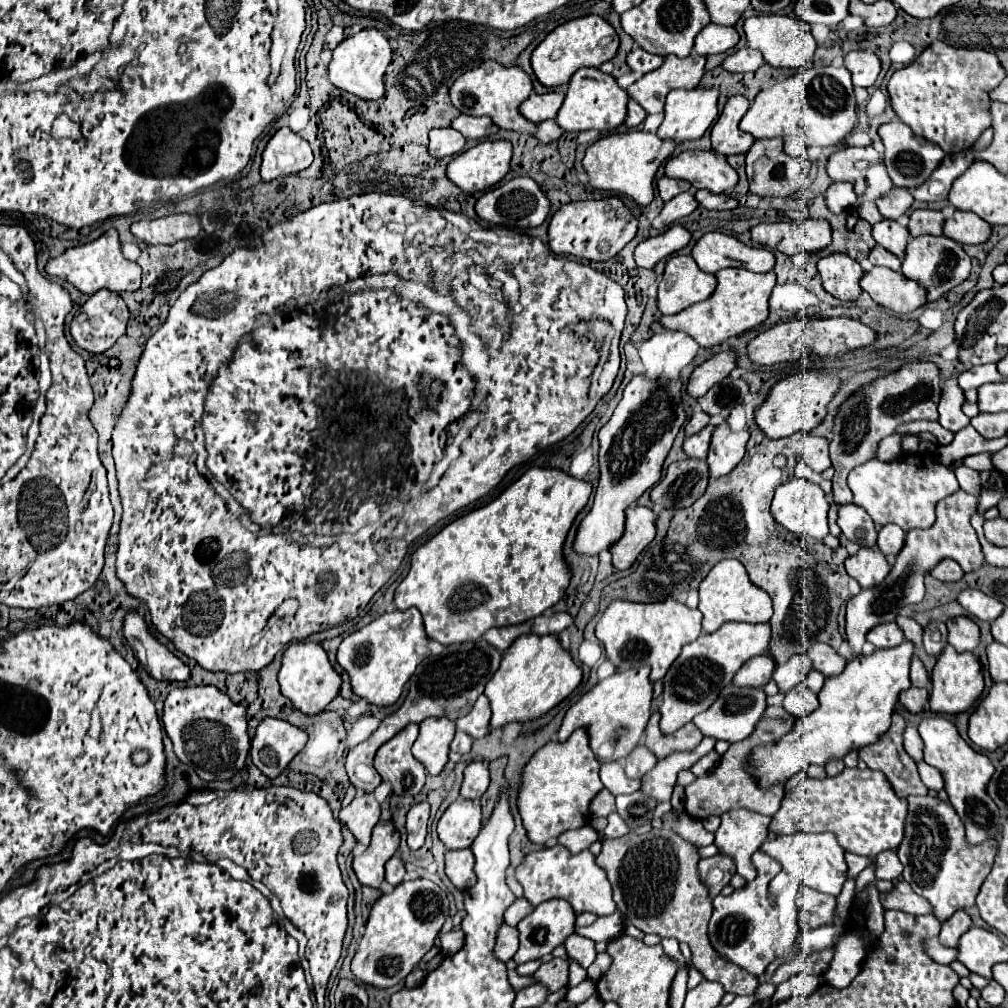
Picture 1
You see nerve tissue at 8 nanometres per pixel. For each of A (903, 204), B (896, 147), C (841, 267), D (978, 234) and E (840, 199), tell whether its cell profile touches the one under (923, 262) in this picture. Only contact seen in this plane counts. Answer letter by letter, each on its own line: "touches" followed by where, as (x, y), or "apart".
A: apart
B: apart
C: apart
D: touches (952, 238)
E: apart

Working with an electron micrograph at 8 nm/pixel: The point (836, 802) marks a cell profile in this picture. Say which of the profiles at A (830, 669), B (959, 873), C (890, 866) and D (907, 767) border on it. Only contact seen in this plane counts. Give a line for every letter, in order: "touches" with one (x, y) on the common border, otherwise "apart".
A: apart
B: touches (904, 823)
C: touches (885, 850)
D: touches (888, 781)

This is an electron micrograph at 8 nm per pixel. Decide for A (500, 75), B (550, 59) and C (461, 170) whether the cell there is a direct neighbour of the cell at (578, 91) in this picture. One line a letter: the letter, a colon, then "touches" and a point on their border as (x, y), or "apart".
A: touches (558, 125)
B: touches (580, 68)
C: apart

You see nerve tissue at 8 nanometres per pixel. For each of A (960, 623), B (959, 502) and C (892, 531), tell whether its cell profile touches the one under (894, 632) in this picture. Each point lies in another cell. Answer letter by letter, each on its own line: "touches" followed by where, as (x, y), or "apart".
A: apart
B: touches (875, 626)
C: apart

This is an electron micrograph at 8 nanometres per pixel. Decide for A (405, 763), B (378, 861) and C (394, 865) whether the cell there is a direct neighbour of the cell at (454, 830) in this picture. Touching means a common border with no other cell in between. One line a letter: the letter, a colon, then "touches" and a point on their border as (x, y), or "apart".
A: apart
B: apart
C: apart

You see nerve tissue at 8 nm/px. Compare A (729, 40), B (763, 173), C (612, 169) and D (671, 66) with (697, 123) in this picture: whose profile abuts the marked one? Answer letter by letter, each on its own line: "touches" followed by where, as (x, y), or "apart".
A: apart
B: apart
C: touches (664, 138)
D: touches (672, 90)

